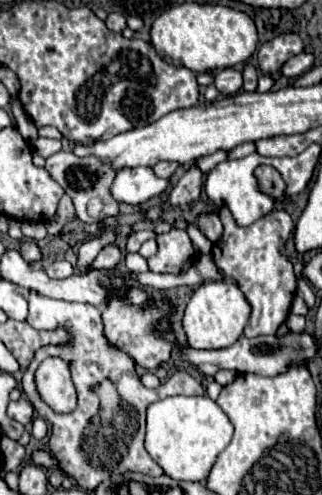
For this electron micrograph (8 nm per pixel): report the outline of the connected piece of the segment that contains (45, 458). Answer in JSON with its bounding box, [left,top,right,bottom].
[32,449,58,469]

